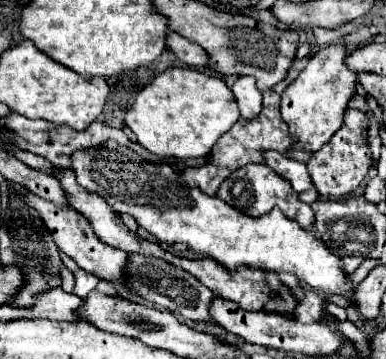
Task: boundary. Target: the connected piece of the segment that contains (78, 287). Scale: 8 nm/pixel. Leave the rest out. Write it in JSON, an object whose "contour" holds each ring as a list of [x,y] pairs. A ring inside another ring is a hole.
{"contour":[[[62,253],[62,263],[74,273],[74,277],[76,277],[76,285],[74,285],[74,295],[80,295],[82,299],[96,287],[96,283],[98,283],[98,277],[94,277],[94,275],[90,275],[90,273],[86,273],[84,269],[80,269],[74,261],[70,261],[70,257],[66,257],[64,253]]]}

